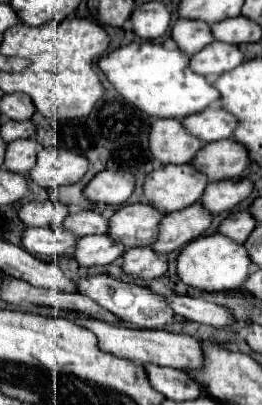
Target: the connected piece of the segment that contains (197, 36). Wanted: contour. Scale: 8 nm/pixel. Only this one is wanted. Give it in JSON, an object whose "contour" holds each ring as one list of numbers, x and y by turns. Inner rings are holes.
{"contour":[[179,19,171,31,171,37,177,43,177,47,189,55,199,53,203,47,215,41,211,27,203,21,193,19]]}

